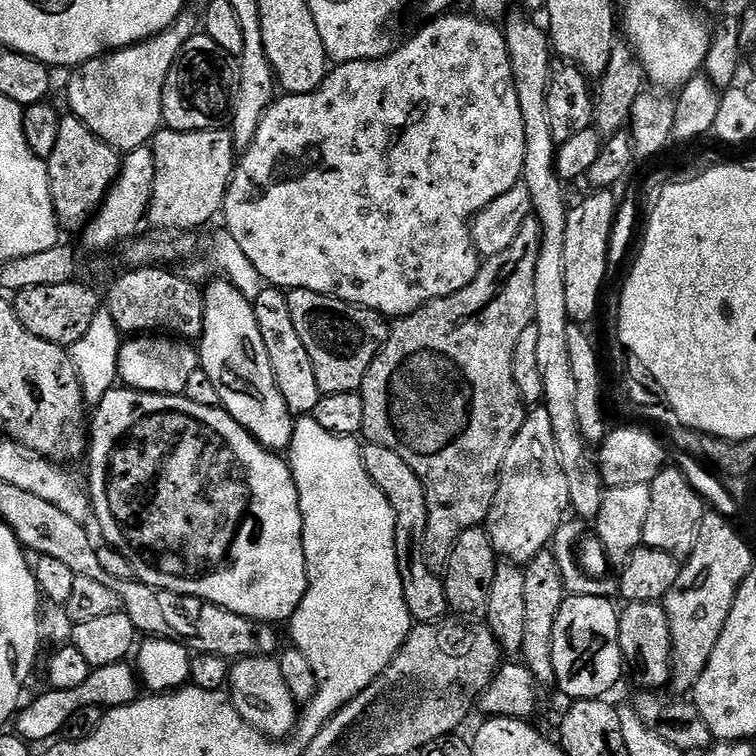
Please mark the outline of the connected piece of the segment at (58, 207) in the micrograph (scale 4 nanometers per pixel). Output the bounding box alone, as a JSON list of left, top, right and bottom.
[46,115,121,233]

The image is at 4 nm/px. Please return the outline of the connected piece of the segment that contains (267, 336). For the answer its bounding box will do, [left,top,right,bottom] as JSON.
[252,286,322,417]

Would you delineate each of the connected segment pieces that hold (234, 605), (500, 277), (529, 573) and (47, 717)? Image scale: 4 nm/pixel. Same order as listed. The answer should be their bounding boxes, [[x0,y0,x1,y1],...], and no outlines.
[[86,386,308,622],[360,218,540,570],[522,550,566,686],[15,662,138,742]]

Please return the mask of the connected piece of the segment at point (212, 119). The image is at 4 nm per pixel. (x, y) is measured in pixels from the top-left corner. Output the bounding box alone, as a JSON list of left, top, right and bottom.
[162,34,238,132]

